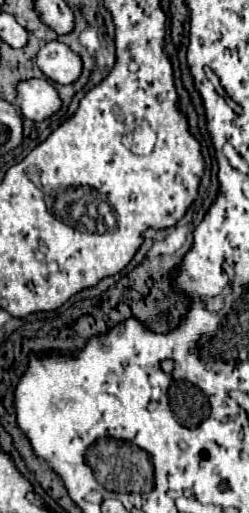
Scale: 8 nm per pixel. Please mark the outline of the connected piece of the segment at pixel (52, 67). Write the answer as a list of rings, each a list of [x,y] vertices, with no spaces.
[[[50,41],[38,51],[38,67],[60,85],[72,85],[82,75],[80,55],[60,41]]]

